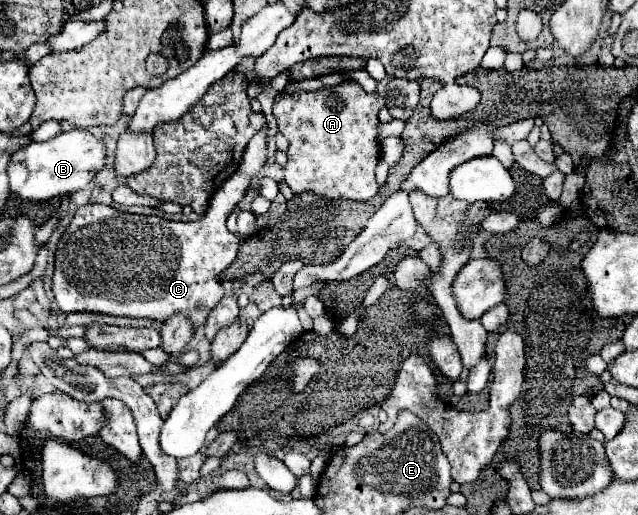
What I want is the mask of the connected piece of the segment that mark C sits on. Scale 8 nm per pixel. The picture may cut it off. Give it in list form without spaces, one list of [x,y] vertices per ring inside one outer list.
[[[268,122],[246,144],[238,170],[220,186],[220,190],[210,200],[206,214],[200,220],[174,222],[158,216],[138,216],[138,214],[118,212],[112,206],[104,206],[104,204],[80,206],[72,222],[64,230],[56,250],[54,276],[52,276],[52,292],[54,292],[56,308],[64,314],[94,312],[106,316],[148,318],[156,322],[166,322],[172,314],[184,314],[194,328],[204,324],[208,312],[224,296],[220,274],[234,262],[238,252],[238,238],[228,232],[226,218],[246,196],[252,176],[266,164],[266,156],[268,156],[266,136],[268,136]]]

